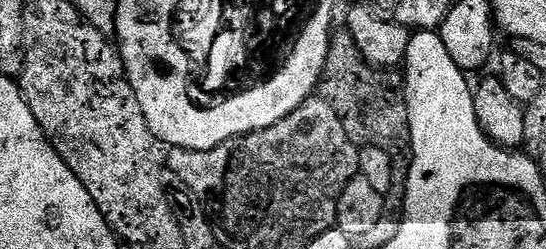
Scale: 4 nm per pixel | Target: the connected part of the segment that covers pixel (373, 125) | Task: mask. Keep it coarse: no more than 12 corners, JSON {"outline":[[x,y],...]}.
{"outline":[[331,32],[320,95],[355,145],[410,172],[403,74]]}

